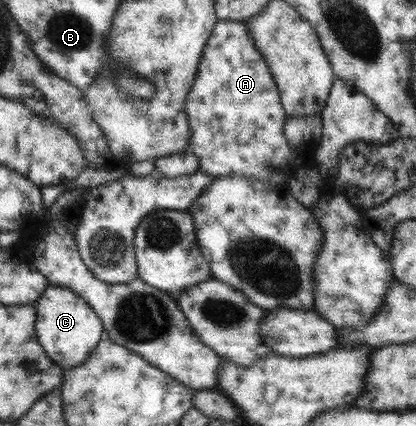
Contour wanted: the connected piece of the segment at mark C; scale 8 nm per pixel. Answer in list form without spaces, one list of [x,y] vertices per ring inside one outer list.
[[[49,284],[41,296],[35,301],[36,306],[36,336],[44,352],[55,362],[63,372],[66,369],[78,366],[83,363],[90,353],[94,351],[95,346],[101,341],[101,333],[104,331],[102,321],[95,313],[95,310],[82,298],[76,295],[74,291],[63,286]]]

